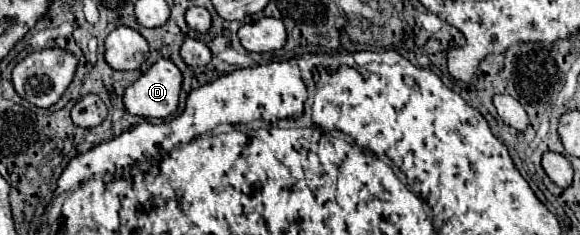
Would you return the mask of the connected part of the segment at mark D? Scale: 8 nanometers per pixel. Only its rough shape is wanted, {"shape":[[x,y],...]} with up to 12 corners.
{"shape":[[158,59],[126,87],[132,115],[164,119],[176,111],[180,69]]}

